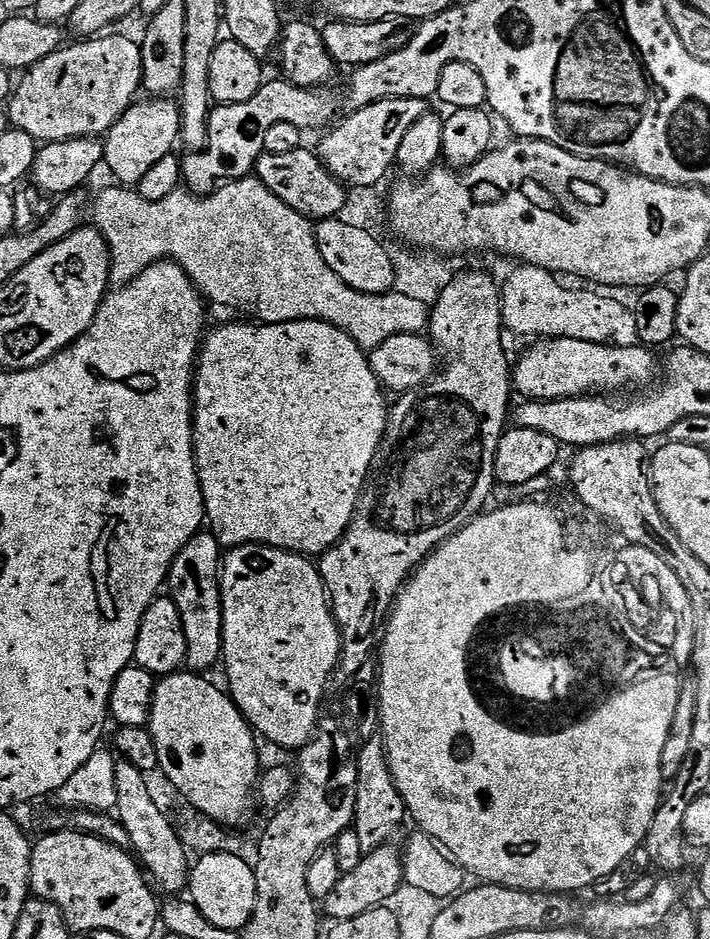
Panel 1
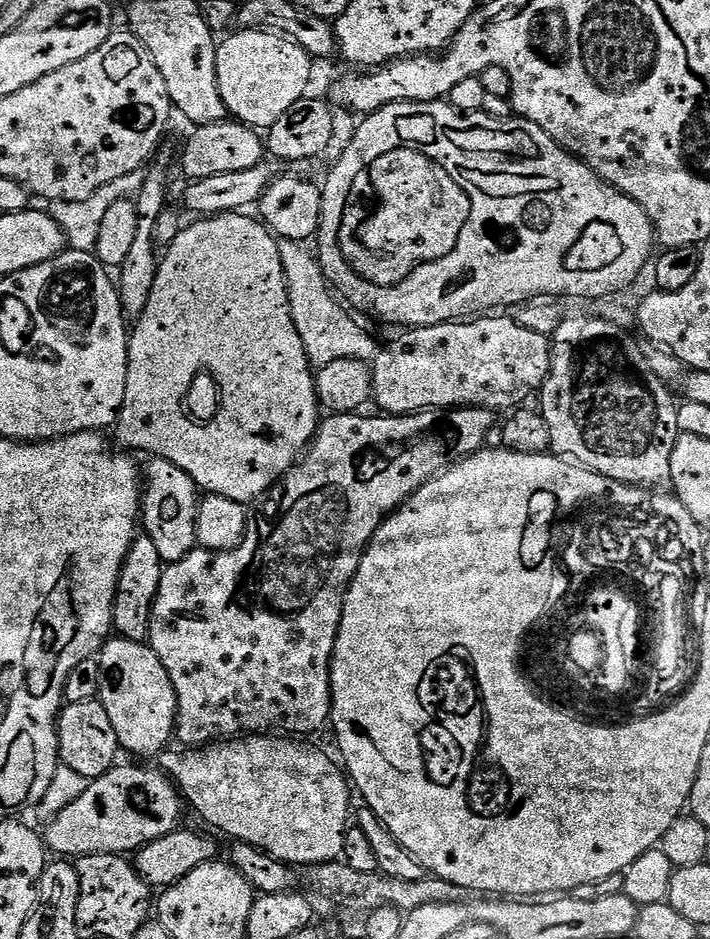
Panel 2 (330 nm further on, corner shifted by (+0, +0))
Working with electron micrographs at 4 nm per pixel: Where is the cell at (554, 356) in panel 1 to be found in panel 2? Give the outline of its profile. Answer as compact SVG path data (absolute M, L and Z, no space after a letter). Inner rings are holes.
M484 314L463 322L435 324L429 328L410 328L399 333L397 340L381 347L371 361L372 400L379 411L393 416L423 412L426 408L500 408L515 409L528 395L544 385L550 370L552 345L549 337L526 330L504 314Z

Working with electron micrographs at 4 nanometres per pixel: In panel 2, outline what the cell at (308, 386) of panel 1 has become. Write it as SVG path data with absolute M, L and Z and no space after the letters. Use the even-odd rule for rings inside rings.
M238 212L200 218L192 223L196 224L189 228L188 225L181 227L178 238L174 238L174 242L163 249L156 266L154 290L150 290L146 310L142 310L142 314L131 325L126 398L122 402L120 413L116 415L114 433L116 432L116 440L121 444L117 445L121 449L131 450L133 453L149 452L149 457L174 462L174 466L178 466L178 470L186 470L186 474L190 474L190 478L194 478L194 482L205 493L247 505L248 500L259 501L277 480L281 480L295 466L312 443L312 437L322 419L320 399L316 396L316 377L290 314L288 283L282 270L277 237L259 219L251 220L248 214Z

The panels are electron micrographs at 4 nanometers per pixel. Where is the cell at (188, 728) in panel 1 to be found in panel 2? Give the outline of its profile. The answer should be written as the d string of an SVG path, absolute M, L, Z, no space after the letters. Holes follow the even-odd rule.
M119 638L105 640L104 647L98 653L100 662L100 705L110 717L114 726L114 734L118 734L118 742L125 753L133 752L136 756L159 757L160 753L173 743L176 731L176 695L174 682L170 682L170 674L166 674L166 666L149 648L147 643L139 644Z

